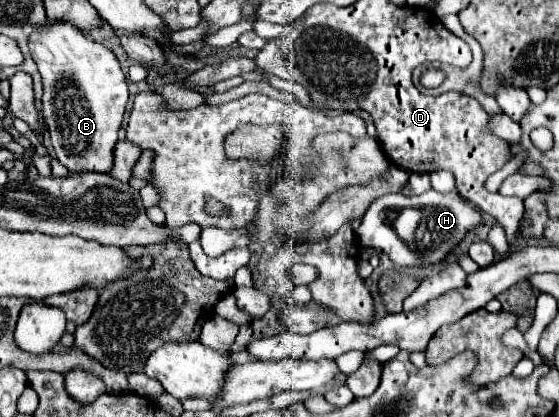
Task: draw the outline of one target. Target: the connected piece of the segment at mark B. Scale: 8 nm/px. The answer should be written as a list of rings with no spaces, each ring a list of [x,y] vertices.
[[[50,19],[44,25],[34,25],[34,31],[30,33],[28,39],[28,47],[42,75],[42,85],[44,85],[42,113],[48,125],[56,159],[64,167],[68,167],[70,173],[76,171],[108,173],[112,169],[112,147],[116,145],[118,127],[122,123],[122,115],[128,103],[128,85],[116,55],[98,41],[94,41],[90,35],[86,35],[74,23],[50,21]]]

